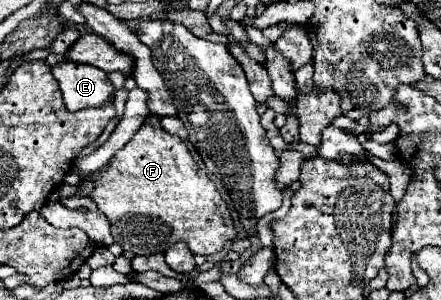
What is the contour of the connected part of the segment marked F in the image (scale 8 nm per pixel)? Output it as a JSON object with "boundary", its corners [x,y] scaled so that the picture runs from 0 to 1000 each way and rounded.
{"boundary":[[[338,387],[320,433],[283,480],[283,493],[274,493],[238,560],[202,580],[197,593],[206,587],[220,613],[206,647],[211,673],[252,740],[252,780],[261,807],[302,847],[338,853],[374,840],[388,813],[420,800],[438,847],[474,853],[497,840],[515,807],[528,807],[537,793],[524,700],[501,660],[492,620],[483,613],[483,600],[474,600],[469,580],[460,580],[442,553],[442,533],[424,500],[420,473],[406,453],[392,453],[365,427],[356,387]]]}

